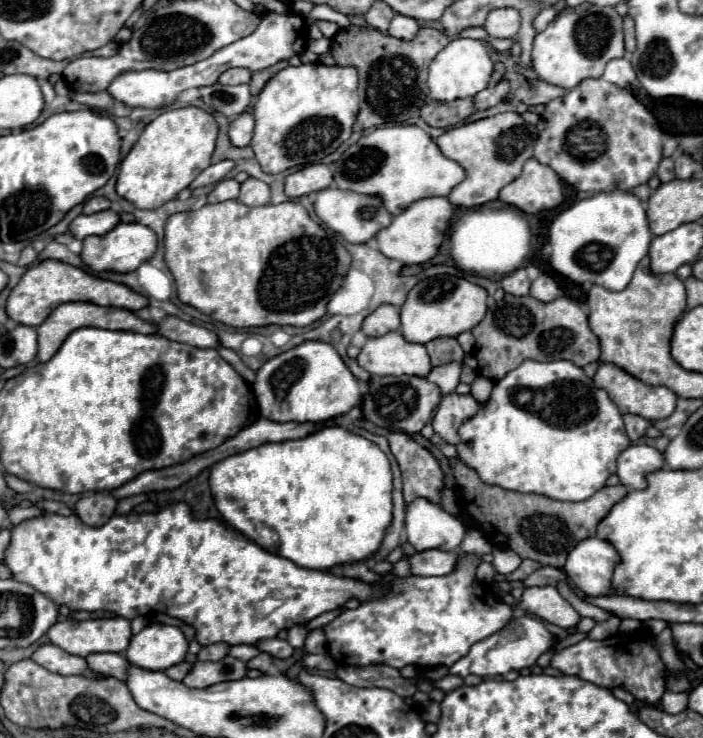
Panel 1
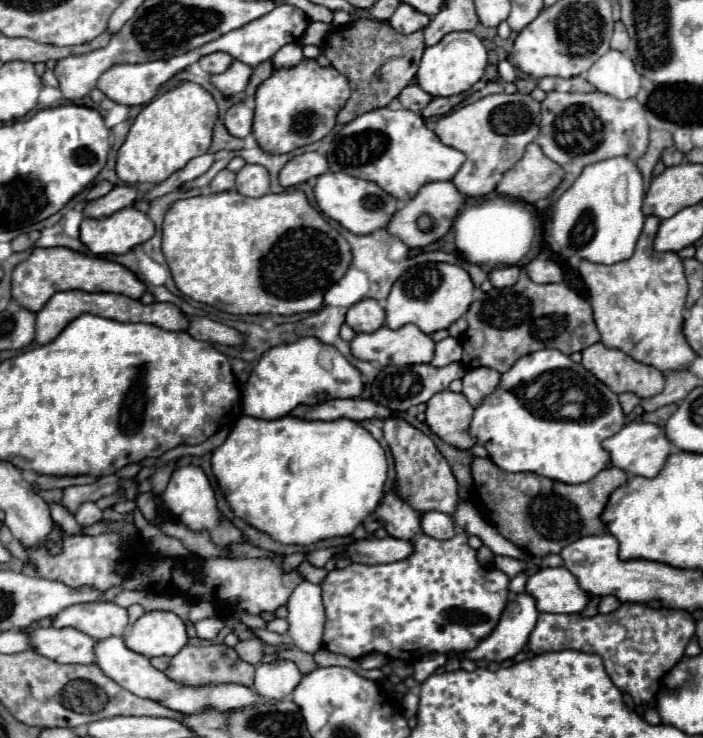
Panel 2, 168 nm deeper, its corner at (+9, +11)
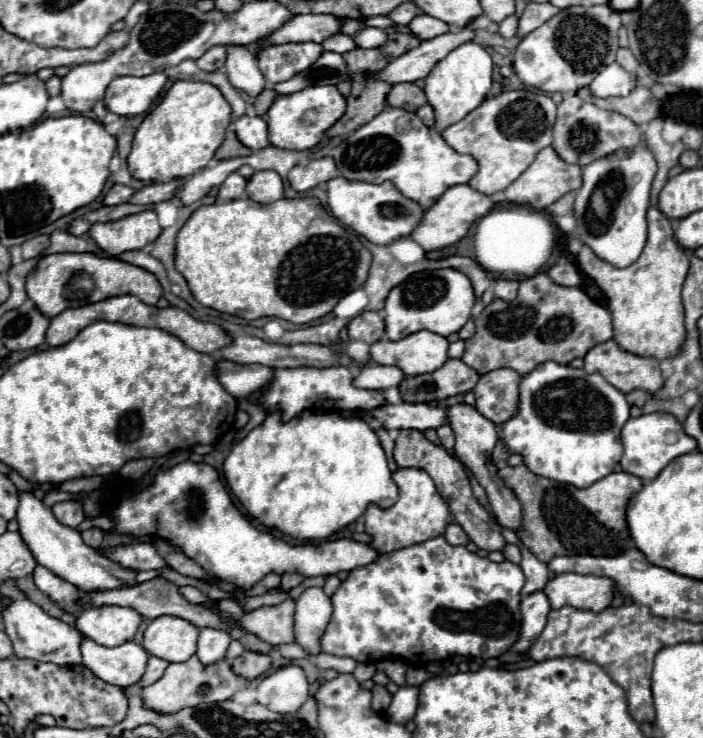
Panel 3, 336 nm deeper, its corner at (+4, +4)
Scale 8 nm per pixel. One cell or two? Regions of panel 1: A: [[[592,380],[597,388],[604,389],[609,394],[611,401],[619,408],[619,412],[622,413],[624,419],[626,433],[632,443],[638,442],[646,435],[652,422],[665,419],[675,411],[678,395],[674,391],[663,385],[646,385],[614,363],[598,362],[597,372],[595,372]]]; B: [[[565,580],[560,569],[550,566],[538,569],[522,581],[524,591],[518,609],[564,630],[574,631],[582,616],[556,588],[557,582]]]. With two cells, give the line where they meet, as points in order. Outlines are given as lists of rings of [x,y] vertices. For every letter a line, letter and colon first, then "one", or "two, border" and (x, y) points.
A: two, border (622, 415), (630, 412), (641, 415), (651, 422)
B: two, border (555, 586), (547, 584), (524, 588)

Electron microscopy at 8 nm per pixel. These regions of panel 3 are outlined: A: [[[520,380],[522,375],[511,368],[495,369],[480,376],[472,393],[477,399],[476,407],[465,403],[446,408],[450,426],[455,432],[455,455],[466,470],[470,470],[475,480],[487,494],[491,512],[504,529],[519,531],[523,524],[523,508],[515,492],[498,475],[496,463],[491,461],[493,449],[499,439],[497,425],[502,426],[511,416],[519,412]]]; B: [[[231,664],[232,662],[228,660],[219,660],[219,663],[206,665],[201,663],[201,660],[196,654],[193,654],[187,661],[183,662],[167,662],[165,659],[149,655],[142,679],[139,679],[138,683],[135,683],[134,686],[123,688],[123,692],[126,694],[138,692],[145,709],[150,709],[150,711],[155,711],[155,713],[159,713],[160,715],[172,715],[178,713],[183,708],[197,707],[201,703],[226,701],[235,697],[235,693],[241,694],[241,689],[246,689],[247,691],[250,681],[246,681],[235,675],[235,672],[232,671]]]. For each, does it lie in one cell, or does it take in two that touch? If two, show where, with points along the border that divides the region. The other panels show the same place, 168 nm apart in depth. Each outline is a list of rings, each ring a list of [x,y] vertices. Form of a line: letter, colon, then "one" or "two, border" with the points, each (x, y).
A: two, border (476, 407), (485, 416), (495, 426)
B: two, border (169, 662), (160, 677), (151, 684), (144, 686), (139, 692)

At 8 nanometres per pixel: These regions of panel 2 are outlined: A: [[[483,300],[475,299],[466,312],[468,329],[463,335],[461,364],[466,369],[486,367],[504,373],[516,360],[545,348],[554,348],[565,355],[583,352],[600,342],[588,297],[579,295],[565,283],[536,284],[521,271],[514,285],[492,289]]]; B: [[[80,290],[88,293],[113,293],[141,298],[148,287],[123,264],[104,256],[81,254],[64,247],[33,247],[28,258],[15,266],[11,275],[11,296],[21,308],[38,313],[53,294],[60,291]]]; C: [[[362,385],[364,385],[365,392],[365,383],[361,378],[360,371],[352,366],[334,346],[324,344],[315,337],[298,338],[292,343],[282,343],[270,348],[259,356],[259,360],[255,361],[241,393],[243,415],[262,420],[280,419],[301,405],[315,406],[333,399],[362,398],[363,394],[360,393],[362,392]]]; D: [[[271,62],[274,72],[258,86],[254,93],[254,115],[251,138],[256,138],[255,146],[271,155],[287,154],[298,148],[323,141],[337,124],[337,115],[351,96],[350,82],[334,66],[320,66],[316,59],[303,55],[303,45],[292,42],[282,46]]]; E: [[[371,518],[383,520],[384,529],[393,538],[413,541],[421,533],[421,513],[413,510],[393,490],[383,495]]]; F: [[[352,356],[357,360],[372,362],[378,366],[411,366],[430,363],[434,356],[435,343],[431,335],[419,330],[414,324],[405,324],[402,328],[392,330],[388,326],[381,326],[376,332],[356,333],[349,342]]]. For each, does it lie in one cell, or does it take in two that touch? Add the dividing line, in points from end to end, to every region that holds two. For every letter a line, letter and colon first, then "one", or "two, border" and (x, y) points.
A: one
B: one
C: one
D: two, border (305, 57), (290, 67), (277, 67), (275, 69)
E: one
F: one

